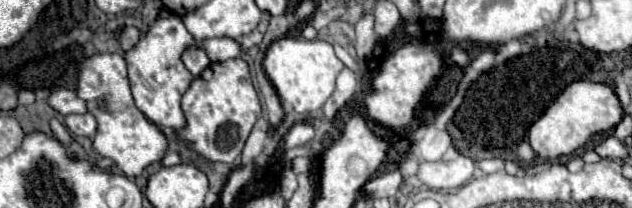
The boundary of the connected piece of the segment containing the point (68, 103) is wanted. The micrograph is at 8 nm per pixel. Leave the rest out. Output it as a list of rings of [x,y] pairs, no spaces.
[[[60,88],[58,92],[52,92],[50,96],[50,106],[58,110],[60,114],[86,114],[86,102],[76,94],[76,90],[66,90]]]

